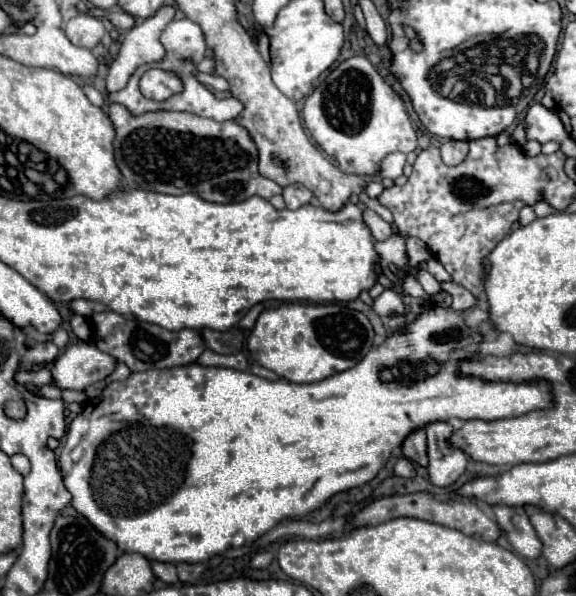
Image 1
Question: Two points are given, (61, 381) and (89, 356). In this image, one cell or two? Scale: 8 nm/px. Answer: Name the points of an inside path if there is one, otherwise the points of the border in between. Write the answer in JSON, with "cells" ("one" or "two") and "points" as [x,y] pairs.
{"cells":"one","points":[[67,368]]}

